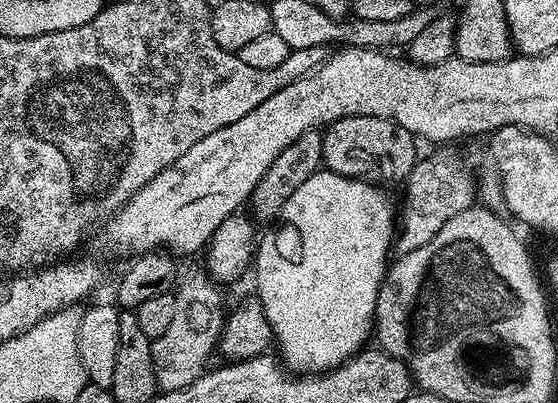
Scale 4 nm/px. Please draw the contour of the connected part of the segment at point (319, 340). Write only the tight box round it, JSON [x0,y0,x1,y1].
[255,170,395,374]

